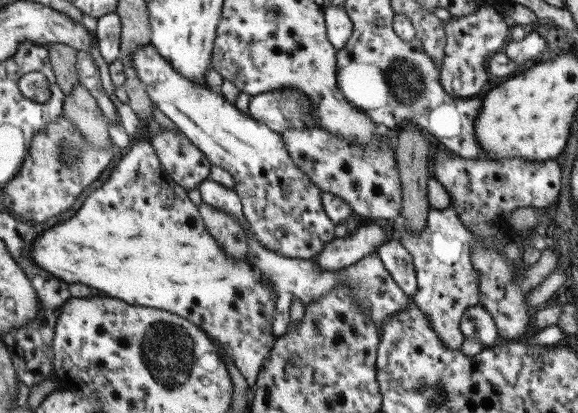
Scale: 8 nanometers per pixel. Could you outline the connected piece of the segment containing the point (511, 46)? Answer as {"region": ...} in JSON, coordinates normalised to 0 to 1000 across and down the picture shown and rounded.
{"region":[[[920,63],[913,68],[913,80],[900,99],[879,97],[869,126],[889,150],[907,157],[907,153],[945,138],[946,133],[941,131],[945,119],[948,107]]]}

